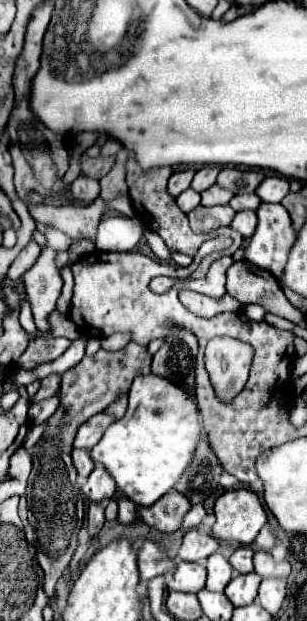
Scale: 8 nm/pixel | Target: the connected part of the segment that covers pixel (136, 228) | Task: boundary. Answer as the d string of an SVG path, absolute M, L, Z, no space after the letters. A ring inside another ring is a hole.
M107 217L99 223L97 249L101 251L131 251L143 237L143 225L135 217Z

